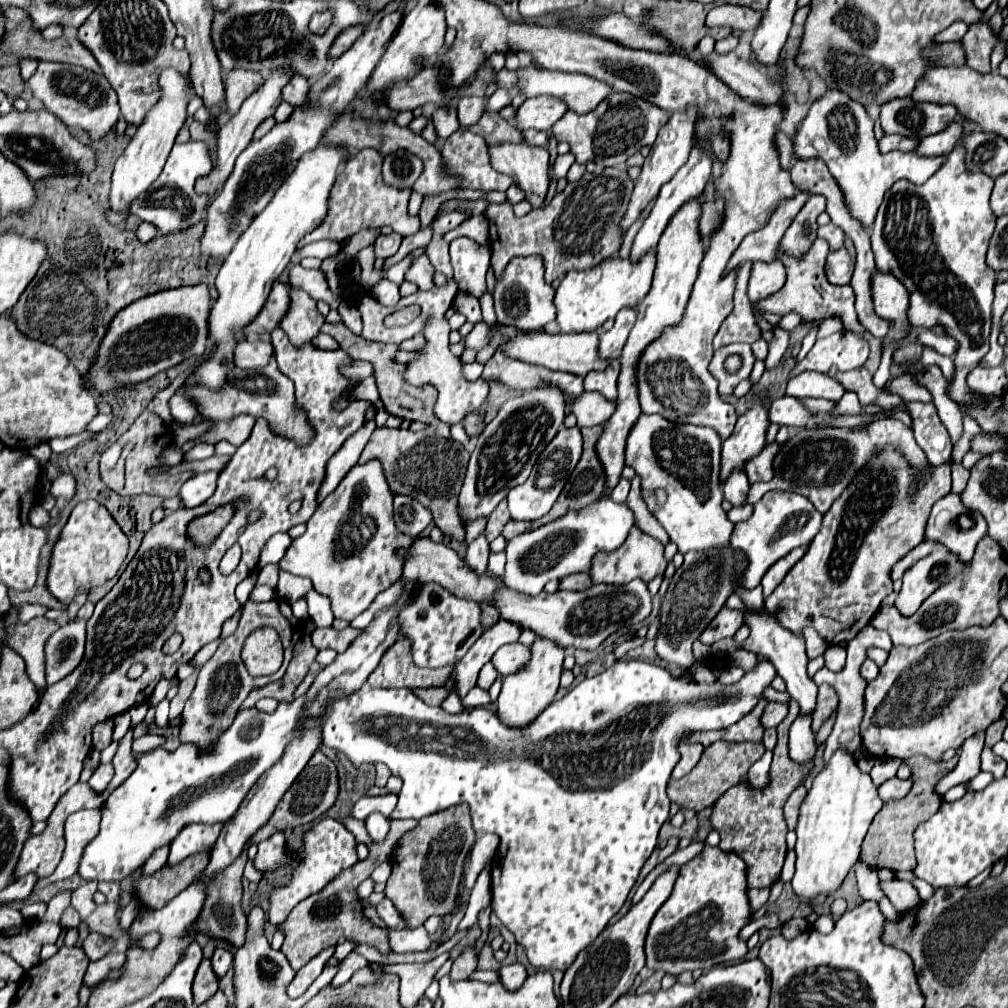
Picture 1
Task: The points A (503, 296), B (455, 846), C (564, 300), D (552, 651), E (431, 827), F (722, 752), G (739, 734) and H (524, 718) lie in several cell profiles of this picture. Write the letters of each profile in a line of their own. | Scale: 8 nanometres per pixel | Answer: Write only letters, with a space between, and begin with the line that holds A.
A
B E
C
D H
F
G

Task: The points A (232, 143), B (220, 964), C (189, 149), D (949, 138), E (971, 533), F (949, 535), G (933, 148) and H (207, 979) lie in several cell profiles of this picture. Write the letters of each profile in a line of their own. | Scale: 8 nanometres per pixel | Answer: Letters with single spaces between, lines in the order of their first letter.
A
B
C
D G
E F
H

